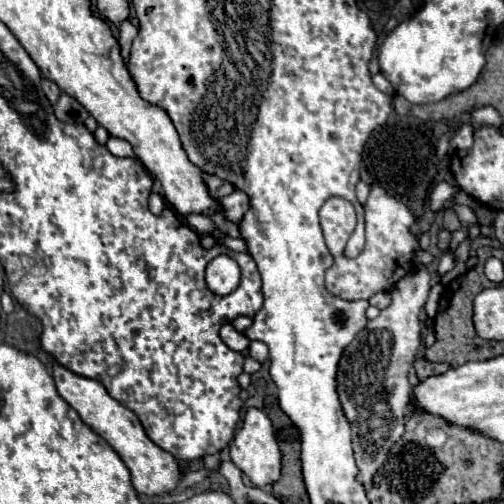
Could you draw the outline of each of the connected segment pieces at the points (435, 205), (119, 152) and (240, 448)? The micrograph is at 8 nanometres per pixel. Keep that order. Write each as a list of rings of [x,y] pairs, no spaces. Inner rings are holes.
[[[440,182],[440,184],[436,184],[434,188],[432,188],[432,194],[430,194],[430,206],[432,206],[432,210],[442,210],[442,204],[450,198],[450,196],[454,196],[454,188],[450,186],[450,184],[446,184],[446,182]]]
[[[110,136],[108,140],[106,140],[106,146],[108,146],[108,150],[114,154],[114,156],[134,156],[134,152],[132,152],[132,146],[126,142],[126,140],[122,140],[122,138],[114,138],[114,136]]]
[[[250,408],[246,412],[244,424],[238,430],[238,434],[234,436],[232,444],[230,444],[230,458],[250,478],[250,482],[254,486],[264,488],[264,486],[270,486],[270,484],[278,482],[278,478],[280,478],[280,458],[282,458],[282,452],[280,452],[278,442],[276,442],[276,436],[274,436],[272,422],[270,422],[270,418],[264,412],[256,410],[256,408]]]

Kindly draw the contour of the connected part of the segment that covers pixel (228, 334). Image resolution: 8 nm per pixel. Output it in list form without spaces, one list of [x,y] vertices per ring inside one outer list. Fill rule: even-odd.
[[[224,324],[220,328],[220,338],[224,340],[224,344],[236,352],[246,352],[250,346],[250,338],[242,332],[238,332],[232,324]]]

